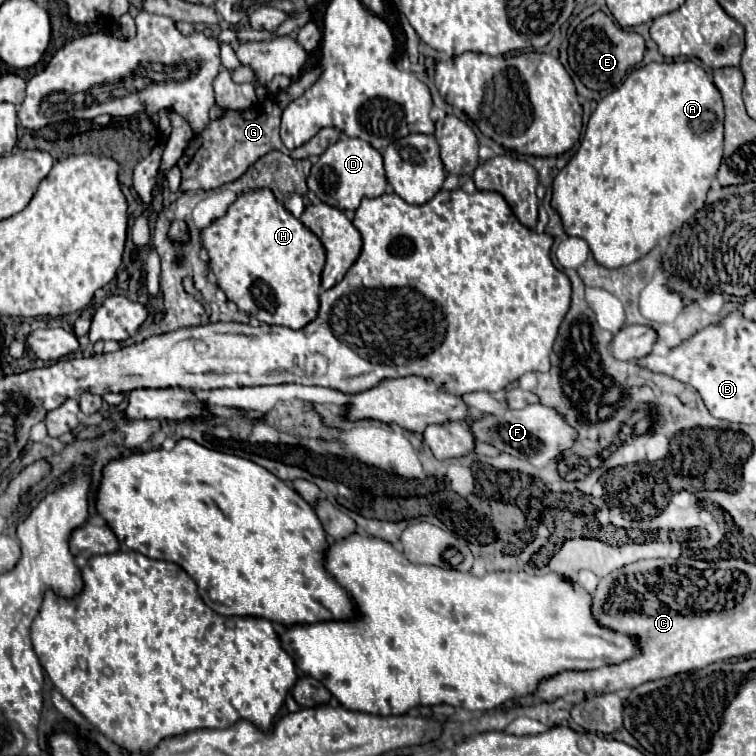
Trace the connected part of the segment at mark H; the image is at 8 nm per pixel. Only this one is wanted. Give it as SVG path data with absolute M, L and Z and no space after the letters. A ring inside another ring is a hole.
M270 189L240 193L236 201L228 207L224 217L212 221L208 227L202 229L202 247L208 251L208 265L216 275L218 287L246 315L252 315L268 325L284 325L290 329L302 329L308 321L316 317L320 305L320 273L326 261L324 247L310 229L306 229L290 211L284 209L282 203L276 201Z

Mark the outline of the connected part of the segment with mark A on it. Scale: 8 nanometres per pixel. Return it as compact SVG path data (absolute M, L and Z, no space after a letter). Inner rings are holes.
M685 58L677 59L671 63L648 63L644 67L634 69L616 91L606 95L598 103L596 111L590 115L590 121L586 125L586 131L584 131L584 137L580 141L580 147L578 147L576 155L554 177L552 209L556 209L556 213L560 215L560 219L564 223L564 231L568 235L584 239L588 243L594 259L600 265L610 267L610 269L630 265L630 263L638 261L640 257L644 257L652 247L656 247L656 243L662 237L666 237L666 235L674 233L676 229L680 229L680 225L684 225L684 221L688 221L688 217L692 217L692 213L696 213L698 209L704 207L706 193L708 193L708 189L710 189L710 185L716 177L716 171L720 167L720 161L722 161L722 147L724 147L724 107L722 107L720 91L716 89L716 85L708 77L708 73L700 65L696 65L696 63L692 63L692 61Z

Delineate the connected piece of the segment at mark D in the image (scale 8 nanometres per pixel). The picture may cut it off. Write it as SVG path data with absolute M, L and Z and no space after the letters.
M342 137L330 145L312 165L308 175L308 189L328 205L334 205L342 211L356 209L364 197L380 197L386 189L386 173L382 165L382 155L366 141L354 137Z

